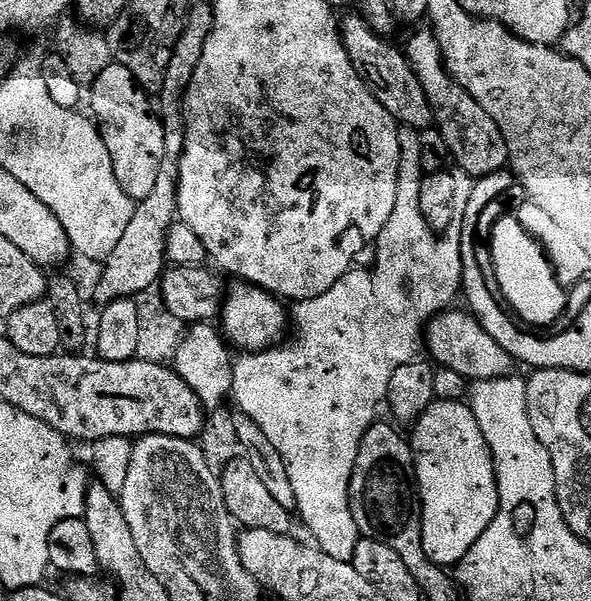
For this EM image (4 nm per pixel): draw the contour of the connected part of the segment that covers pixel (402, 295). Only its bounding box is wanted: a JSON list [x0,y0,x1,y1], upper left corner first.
[231,127,464,562]

